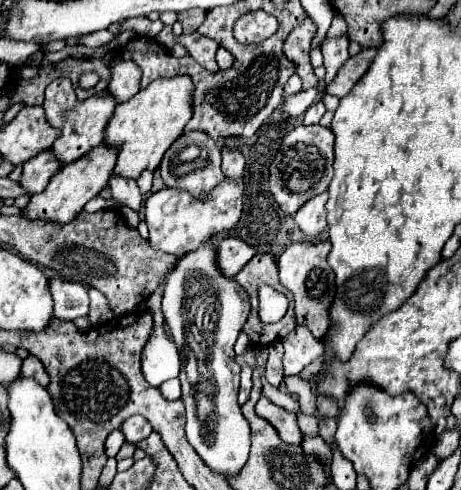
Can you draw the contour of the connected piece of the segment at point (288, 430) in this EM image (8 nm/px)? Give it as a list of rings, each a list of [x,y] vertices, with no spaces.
[[[261,394],[255,410],[257,410],[257,414],[261,418],[265,418],[265,420],[269,420],[273,424],[273,428],[279,432],[281,440],[285,440],[287,444],[293,444],[293,446],[303,444],[303,432],[301,432],[293,412],[273,404],[265,394]]]

